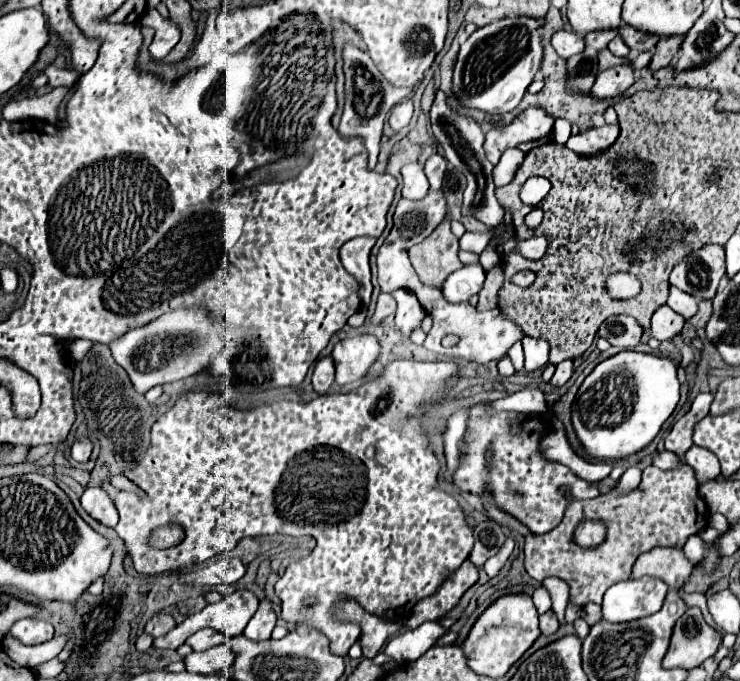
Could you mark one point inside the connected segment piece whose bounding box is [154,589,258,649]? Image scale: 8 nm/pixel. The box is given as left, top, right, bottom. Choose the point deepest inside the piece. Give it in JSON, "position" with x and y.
{"position":[229,616]}

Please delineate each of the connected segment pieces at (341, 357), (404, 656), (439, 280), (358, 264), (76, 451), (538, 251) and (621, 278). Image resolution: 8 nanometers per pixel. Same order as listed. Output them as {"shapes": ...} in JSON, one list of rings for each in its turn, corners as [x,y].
{"shapes":[[[[356,335],[338,341],[332,349],[332,359],[336,365],[336,383],[346,385],[364,379],[378,353],[380,345],[372,335]]],[[[422,623],[418,629],[406,629],[398,637],[390,639],[384,647],[384,653],[398,663],[408,663],[422,657],[442,635],[446,635],[440,623]]],[[[444,221],[430,237],[414,245],[410,259],[422,283],[440,287],[462,265],[458,259],[458,237],[452,233],[450,223]]],[[[356,237],[340,249],[340,259],[342,259],[344,269],[350,271],[350,275],[354,275],[360,283],[360,297],[364,305],[368,305],[370,293],[372,293],[370,251],[374,243],[376,243],[376,237]]],[[[80,437],[72,443],[72,459],[78,463],[86,463],[92,453],[92,441],[86,437]]],[[[510,237],[504,245],[502,245],[502,249],[500,249],[500,253],[502,253],[502,257],[508,257],[512,251],[516,251],[516,253],[520,253],[524,259],[532,259],[532,261],[538,261],[538,259],[542,259],[544,255],[546,255],[546,251],[548,251],[548,239],[546,237],[532,237],[532,239],[518,239],[518,237]]],[[[612,273],[606,279],[606,291],[612,299],[630,299],[640,293],[640,281],[638,277],[630,273]]]]}

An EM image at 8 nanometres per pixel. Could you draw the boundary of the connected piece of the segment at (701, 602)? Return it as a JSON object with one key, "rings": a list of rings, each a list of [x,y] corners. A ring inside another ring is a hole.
{"rings":[[[682,589],[678,592],[680,593],[680,597],[685,601],[688,607],[691,606],[699,606],[702,610],[702,614],[706,620],[706,622],[718,631],[720,634],[724,635],[724,631],[714,622],[712,616],[710,615],[707,607],[707,597],[705,594],[701,593],[693,593],[693,594],[686,594]]]}

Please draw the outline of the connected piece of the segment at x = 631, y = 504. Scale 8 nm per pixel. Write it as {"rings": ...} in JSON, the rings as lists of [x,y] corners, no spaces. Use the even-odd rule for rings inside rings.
{"rings":[[[700,393],[694,399],[690,411],[680,421],[676,421],[674,429],[666,437],[666,449],[674,451],[680,457],[682,461],[680,467],[672,471],[646,467],[642,473],[642,483],[630,493],[608,493],[588,501],[571,500],[566,510],[572,511],[568,511],[568,515],[563,518],[564,521],[558,527],[544,535],[534,535],[534,533],[526,535],[524,567],[528,575],[536,581],[544,581],[546,577],[558,577],[566,581],[570,587],[568,601],[572,605],[578,605],[578,607],[584,607],[588,603],[600,605],[602,595],[610,585],[630,579],[632,565],[640,553],[646,553],[654,547],[678,545],[678,549],[682,549],[690,535],[696,535],[702,527],[706,527],[698,523],[698,515],[704,509],[704,503],[698,495],[694,471],[684,461],[684,453],[692,447],[692,429],[702,417],[708,415],[712,397],[714,393]],[[584,517],[602,519],[608,527],[606,541],[592,551],[580,549],[572,539],[576,519],[584,519]]]}

